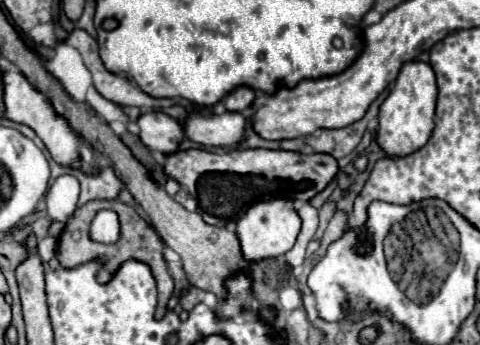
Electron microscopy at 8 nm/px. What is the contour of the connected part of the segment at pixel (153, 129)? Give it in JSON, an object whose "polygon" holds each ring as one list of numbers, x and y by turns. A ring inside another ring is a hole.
{"polygon":[[144,113,140,115,138,125,142,143,152,151,170,155,176,153,178,145,184,141,184,127,164,113]]}

